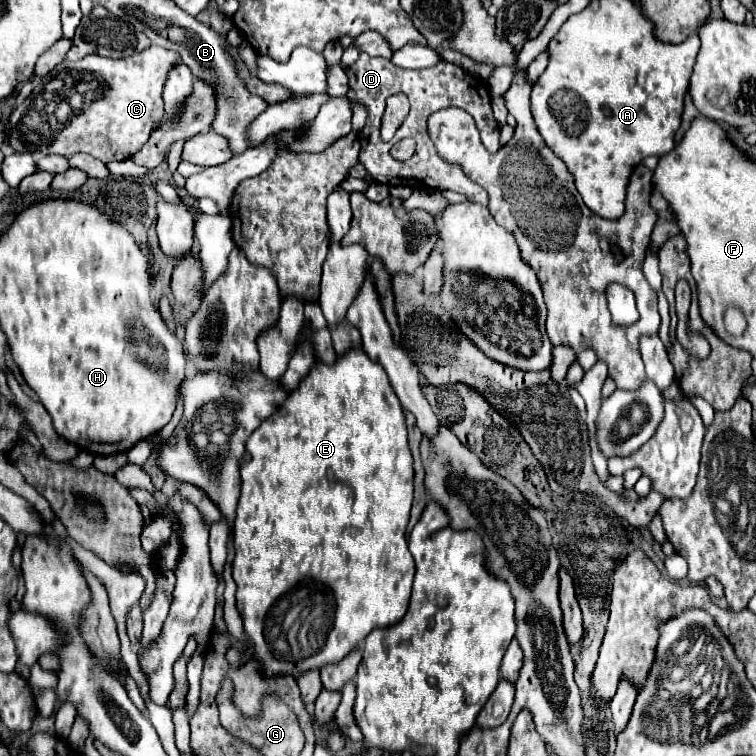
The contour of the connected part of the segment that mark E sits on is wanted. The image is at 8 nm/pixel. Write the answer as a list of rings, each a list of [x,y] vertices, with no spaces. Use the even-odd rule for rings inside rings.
[[[350,349],[344,357],[338,357],[332,367],[318,363],[294,389],[288,401],[250,435],[246,443],[252,459],[240,467],[242,477],[242,495],[238,501],[238,511],[234,519],[234,563],[232,577],[238,585],[236,591],[236,607],[244,621],[244,631],[254,643],[252,659],[260,665],[262,675],[276,677],[282,673],[306,673],[310,669],[322,669],[324,665],[334,665],[342,661],[350,651],[358,649],[366,635],[378,627],[390,627],[398,623],[408,611],[412,577],[414,577],[414,559],[408,551],[408,543],[404,539],[410,507],[412,507],[412,455],[408,449],[406,423],[404,413],[394,395],[388,375],[382,365],[370,361],[370,357],[362,349]]]

